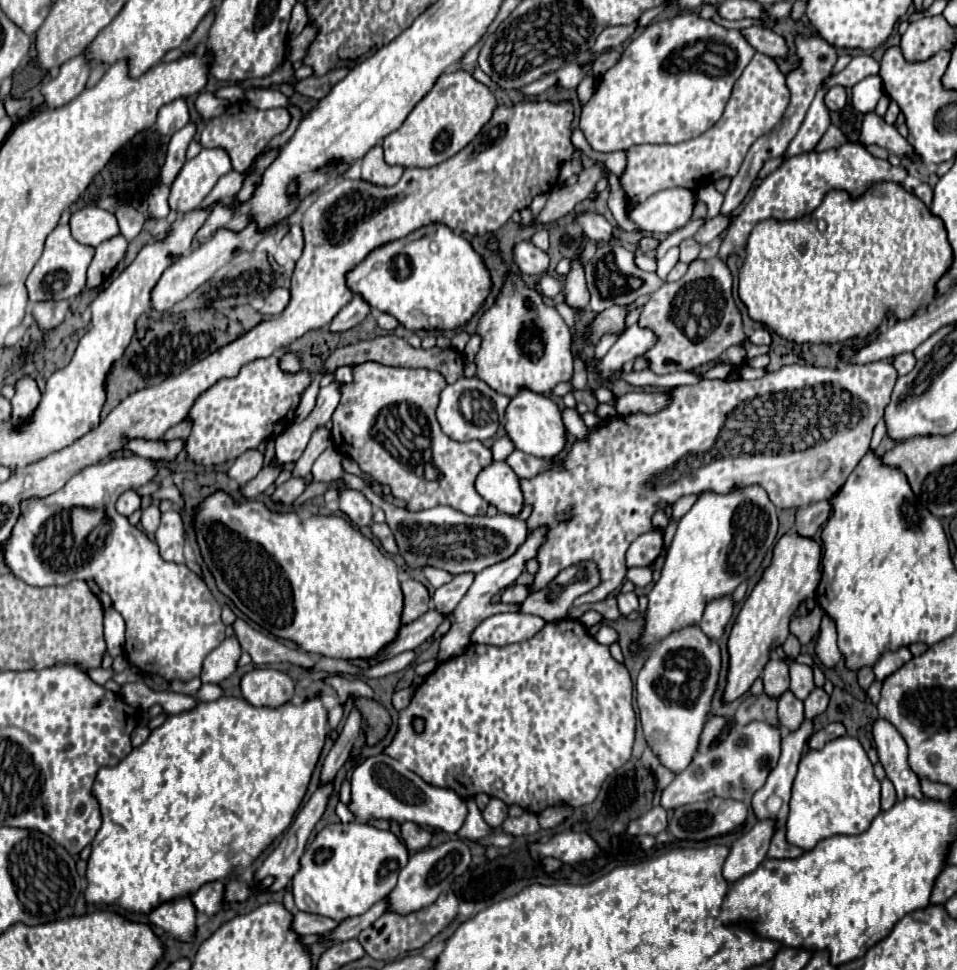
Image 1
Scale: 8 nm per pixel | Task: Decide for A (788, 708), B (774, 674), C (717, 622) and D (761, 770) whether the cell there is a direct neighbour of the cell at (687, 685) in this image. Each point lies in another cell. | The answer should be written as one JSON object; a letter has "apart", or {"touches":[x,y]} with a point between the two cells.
{"A":"apart","B":"apart","C":{"touches":[705,634]},"D":{"touches":[689,764]}}

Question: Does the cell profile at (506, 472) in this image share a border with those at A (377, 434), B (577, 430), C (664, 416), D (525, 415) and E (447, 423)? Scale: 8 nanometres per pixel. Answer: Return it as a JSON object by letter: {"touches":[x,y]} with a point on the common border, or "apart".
{"A":{"touches":[476,479]},"B":"apart","C":{"touches":[522,492]},"D":"apart","E":"apart"}

